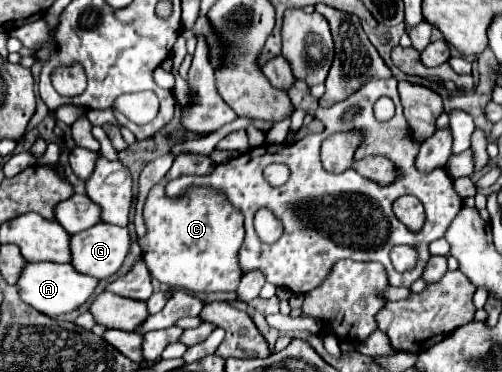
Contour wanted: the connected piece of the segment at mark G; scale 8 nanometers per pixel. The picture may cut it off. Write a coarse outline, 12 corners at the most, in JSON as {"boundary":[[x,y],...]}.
{"boundary":[[98,222],[70,236],[76,272],[98,280],[122,266],[128,228]]}

